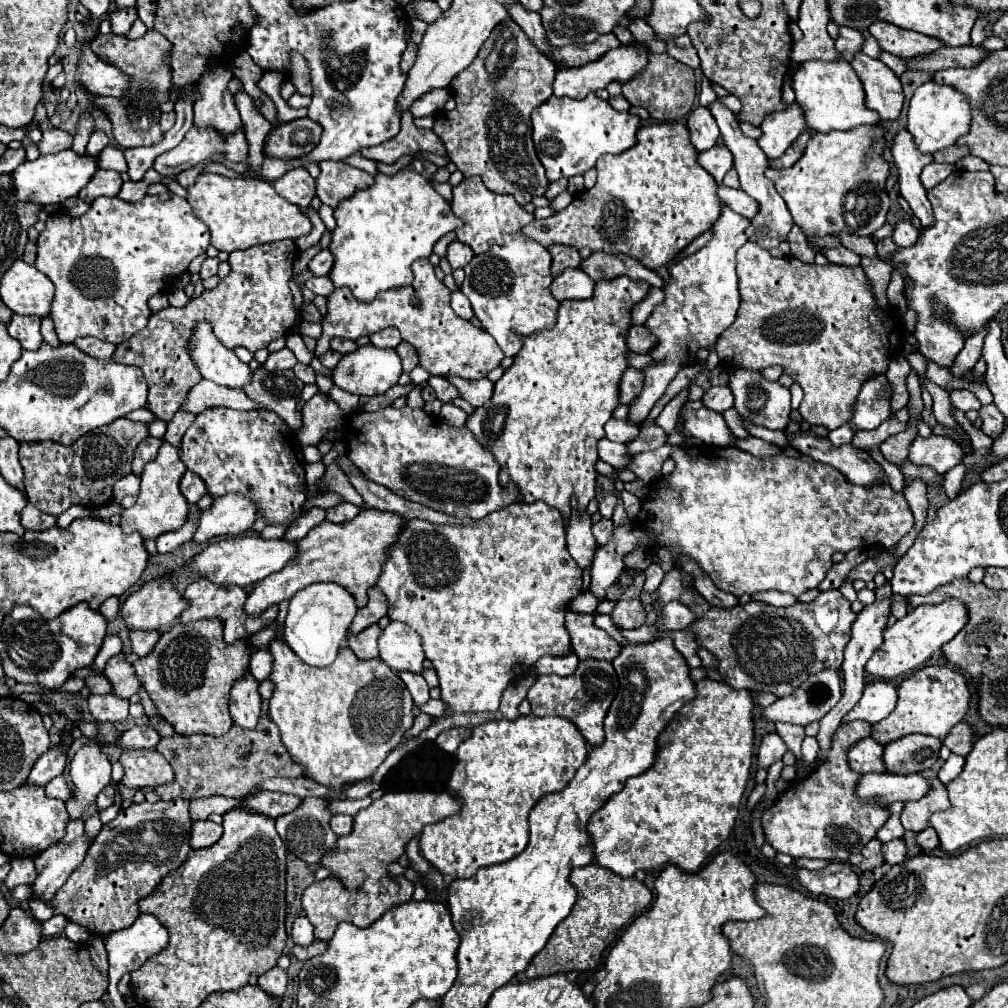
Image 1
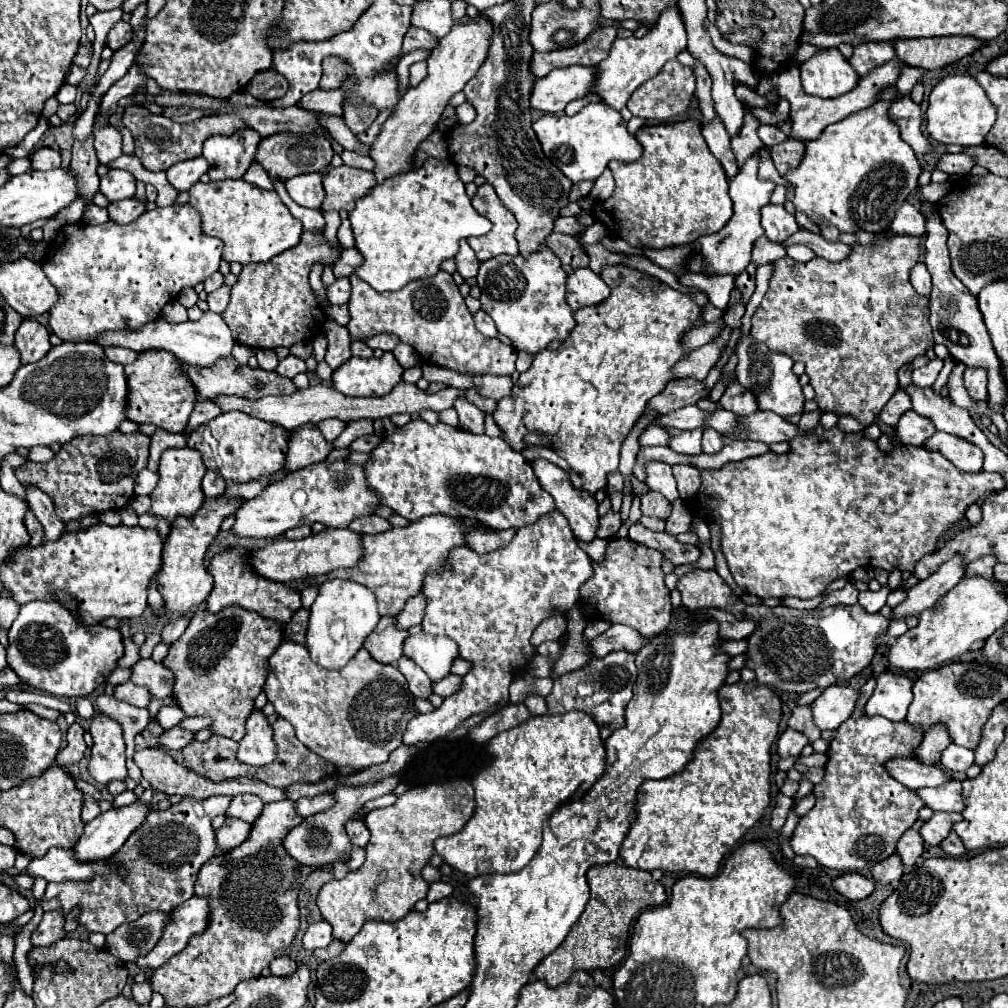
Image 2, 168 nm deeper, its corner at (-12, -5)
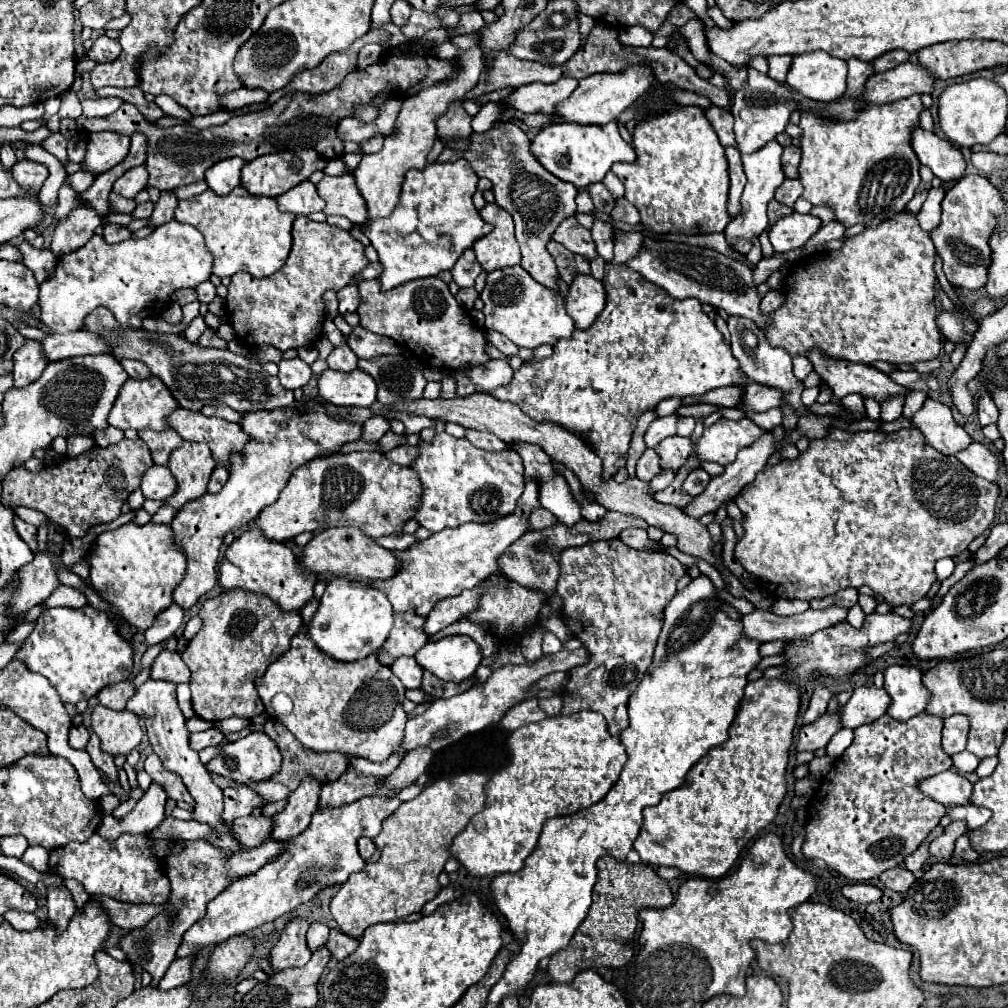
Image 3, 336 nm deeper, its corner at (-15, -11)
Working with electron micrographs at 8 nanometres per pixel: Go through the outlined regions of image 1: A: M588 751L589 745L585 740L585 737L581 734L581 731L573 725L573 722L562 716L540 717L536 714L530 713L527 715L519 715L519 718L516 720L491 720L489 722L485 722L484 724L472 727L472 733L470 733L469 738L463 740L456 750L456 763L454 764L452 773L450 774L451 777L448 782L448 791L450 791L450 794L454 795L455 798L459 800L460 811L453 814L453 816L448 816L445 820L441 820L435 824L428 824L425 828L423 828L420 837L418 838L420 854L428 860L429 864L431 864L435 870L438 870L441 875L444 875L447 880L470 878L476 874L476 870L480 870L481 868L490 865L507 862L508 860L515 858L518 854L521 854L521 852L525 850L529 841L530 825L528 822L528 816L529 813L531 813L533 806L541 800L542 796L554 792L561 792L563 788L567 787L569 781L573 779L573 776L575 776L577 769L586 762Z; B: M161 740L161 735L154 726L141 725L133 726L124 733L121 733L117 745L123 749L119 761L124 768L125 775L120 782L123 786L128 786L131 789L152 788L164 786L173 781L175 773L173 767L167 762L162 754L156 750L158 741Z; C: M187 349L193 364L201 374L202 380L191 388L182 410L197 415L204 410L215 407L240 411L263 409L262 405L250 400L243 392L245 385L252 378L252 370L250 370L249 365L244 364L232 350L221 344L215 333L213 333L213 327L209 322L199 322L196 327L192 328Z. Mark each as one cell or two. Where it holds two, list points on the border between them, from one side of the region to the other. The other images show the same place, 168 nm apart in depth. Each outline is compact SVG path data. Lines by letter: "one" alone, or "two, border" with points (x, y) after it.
A: one
B: two, border (123, 749), (139, 749), (155, 749)
C: two, border (202, 379), (211, 379), (230, 388), (242, 389)

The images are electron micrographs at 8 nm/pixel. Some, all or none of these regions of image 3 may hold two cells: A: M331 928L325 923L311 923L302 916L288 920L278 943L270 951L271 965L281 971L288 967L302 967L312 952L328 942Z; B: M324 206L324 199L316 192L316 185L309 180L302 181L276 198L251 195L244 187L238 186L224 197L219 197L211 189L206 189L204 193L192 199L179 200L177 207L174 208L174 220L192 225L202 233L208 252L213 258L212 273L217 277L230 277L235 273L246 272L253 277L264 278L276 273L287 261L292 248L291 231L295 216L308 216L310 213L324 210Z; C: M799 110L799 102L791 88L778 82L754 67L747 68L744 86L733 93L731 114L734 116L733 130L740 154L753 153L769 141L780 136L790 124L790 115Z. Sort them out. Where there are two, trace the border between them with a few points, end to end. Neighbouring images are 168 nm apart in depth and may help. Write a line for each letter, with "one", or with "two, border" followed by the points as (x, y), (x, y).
A: two, border (309, 924), (306, 931), (306, 943), (313, 951)
B: two, border (275, 198), (275, 203), (280, 210), (292, 212), (295, 215)
C: one

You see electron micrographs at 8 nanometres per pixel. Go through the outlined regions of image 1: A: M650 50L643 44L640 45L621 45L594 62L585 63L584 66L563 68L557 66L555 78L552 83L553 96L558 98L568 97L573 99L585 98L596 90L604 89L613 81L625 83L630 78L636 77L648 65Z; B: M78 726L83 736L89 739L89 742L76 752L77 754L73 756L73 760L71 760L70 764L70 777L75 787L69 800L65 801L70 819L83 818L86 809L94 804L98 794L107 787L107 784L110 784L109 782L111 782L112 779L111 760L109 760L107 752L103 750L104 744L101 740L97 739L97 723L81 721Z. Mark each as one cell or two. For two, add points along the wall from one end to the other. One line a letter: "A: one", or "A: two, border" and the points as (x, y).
A: one
B: one

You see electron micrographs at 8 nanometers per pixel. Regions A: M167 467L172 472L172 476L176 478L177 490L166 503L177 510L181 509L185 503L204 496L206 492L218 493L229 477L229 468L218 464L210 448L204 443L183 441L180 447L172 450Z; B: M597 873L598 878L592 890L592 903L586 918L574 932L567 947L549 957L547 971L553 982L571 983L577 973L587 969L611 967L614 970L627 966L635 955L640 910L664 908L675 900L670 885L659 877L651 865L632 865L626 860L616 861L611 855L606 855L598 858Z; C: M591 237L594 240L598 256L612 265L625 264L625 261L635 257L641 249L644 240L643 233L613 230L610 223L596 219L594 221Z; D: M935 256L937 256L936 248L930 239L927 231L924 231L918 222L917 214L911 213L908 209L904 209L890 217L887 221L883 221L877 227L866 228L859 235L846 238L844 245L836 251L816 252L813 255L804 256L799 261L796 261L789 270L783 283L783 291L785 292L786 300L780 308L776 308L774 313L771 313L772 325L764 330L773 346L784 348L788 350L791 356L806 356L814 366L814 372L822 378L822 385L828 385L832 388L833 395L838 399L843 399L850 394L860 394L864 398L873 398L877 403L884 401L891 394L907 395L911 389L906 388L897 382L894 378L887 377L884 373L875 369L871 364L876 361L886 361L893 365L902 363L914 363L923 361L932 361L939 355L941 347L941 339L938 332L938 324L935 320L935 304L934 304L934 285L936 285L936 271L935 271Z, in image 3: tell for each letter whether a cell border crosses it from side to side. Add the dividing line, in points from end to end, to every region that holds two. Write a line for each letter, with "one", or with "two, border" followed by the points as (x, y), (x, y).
A: two, border (219, 464), (211, 471), (206, 485), (207, 491)
B: one
C: two, border (614, 231), (612, 234), (613, 254), (609, 262)
D: two, border (805, 355), (811, 348), (817, 346), (829, 356), (862, 362), (870, 366)

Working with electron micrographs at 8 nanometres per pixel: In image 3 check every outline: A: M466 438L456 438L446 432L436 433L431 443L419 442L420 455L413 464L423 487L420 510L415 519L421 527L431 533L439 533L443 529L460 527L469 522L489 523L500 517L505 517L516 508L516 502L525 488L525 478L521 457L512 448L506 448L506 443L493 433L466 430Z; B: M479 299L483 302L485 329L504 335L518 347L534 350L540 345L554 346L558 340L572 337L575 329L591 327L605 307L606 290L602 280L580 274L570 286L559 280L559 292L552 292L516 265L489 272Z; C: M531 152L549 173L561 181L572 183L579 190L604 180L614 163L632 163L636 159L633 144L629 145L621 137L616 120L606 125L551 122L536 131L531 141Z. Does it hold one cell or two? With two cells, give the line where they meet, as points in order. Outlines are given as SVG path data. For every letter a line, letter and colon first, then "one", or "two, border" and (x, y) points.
A: two, border (464, 438), (467, 438), (479, 448), (488, 451), (506, 449)
B: two, border (569, 286), (566, 289), (563, 303), (567, 314), (576, 328)
C: one

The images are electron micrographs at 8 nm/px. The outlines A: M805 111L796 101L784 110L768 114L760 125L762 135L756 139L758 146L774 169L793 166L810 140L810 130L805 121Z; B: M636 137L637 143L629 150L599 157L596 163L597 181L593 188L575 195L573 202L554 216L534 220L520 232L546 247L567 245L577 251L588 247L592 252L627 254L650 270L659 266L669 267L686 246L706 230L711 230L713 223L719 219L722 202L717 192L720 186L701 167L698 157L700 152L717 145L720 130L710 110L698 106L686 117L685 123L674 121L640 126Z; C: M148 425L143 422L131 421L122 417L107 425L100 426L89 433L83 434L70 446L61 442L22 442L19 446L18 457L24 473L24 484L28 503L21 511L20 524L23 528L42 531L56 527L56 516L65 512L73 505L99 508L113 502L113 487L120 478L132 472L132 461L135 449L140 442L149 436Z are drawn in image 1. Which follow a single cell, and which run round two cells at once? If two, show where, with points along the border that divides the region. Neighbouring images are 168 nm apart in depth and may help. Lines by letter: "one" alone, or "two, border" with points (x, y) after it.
A: two, border (807, 130), (778, 157), (769, 160)
B: two, border (685, 123), (690, 142), (699, 152)
C: two, border (28, 503), (30, 502), (45, 513), (55, 516)

